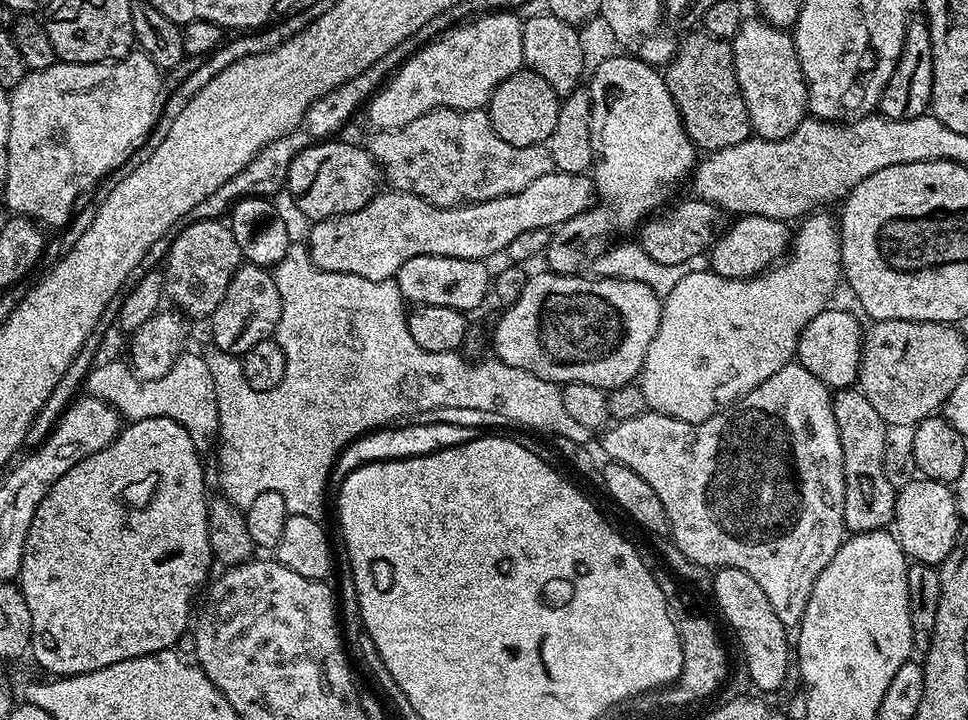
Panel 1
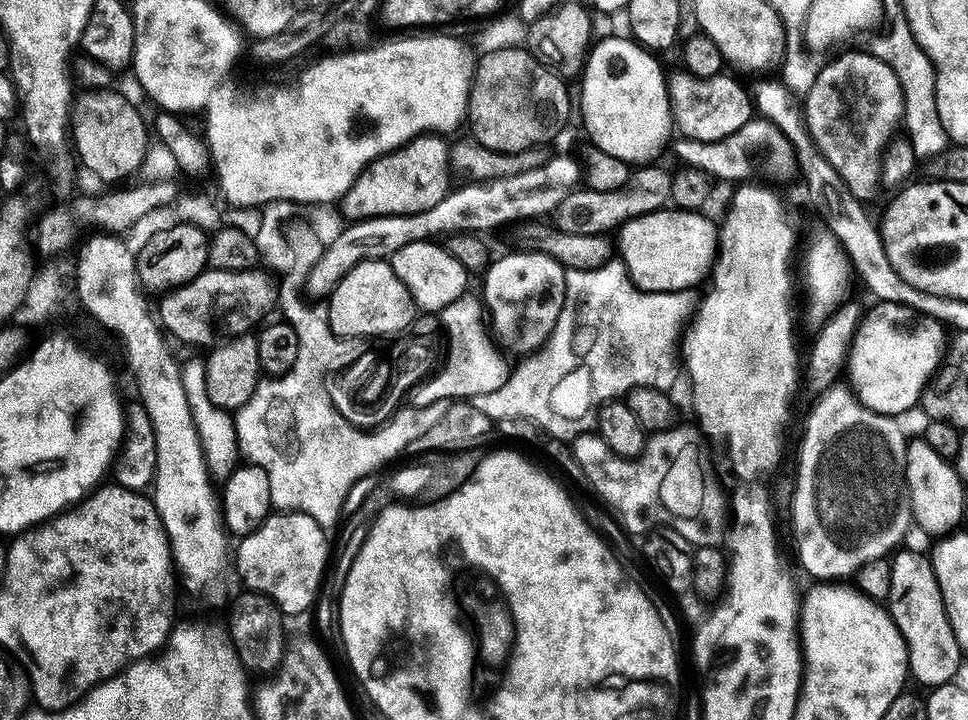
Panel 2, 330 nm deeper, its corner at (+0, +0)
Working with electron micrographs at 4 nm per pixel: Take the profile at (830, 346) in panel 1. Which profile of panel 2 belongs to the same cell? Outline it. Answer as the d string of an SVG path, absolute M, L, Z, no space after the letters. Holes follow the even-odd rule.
M876 302L873 305L869 312L867 309L863 313L860 325L852 335L852 346L848 350L846 361L846 380L867 408L883 416L900 418L903 417L903 412L908 412L915 404L917 407L921 403L934 373L941 367L946 356L946 328L934 318L904 304Z

